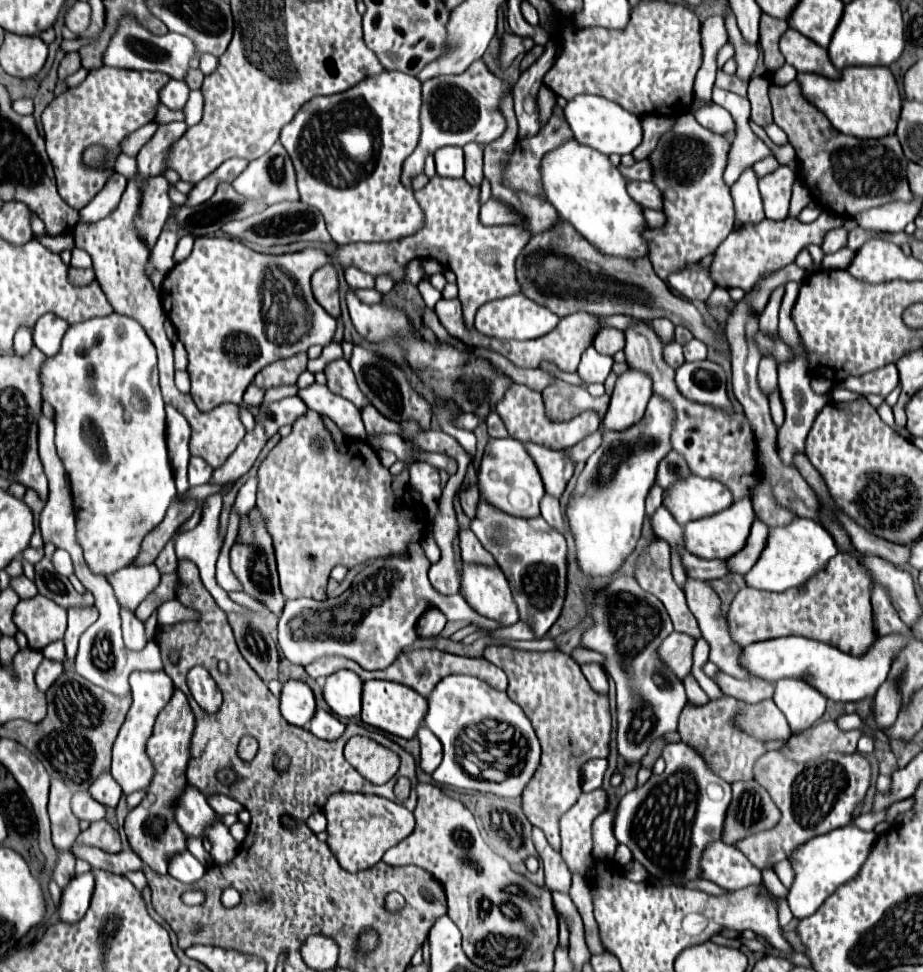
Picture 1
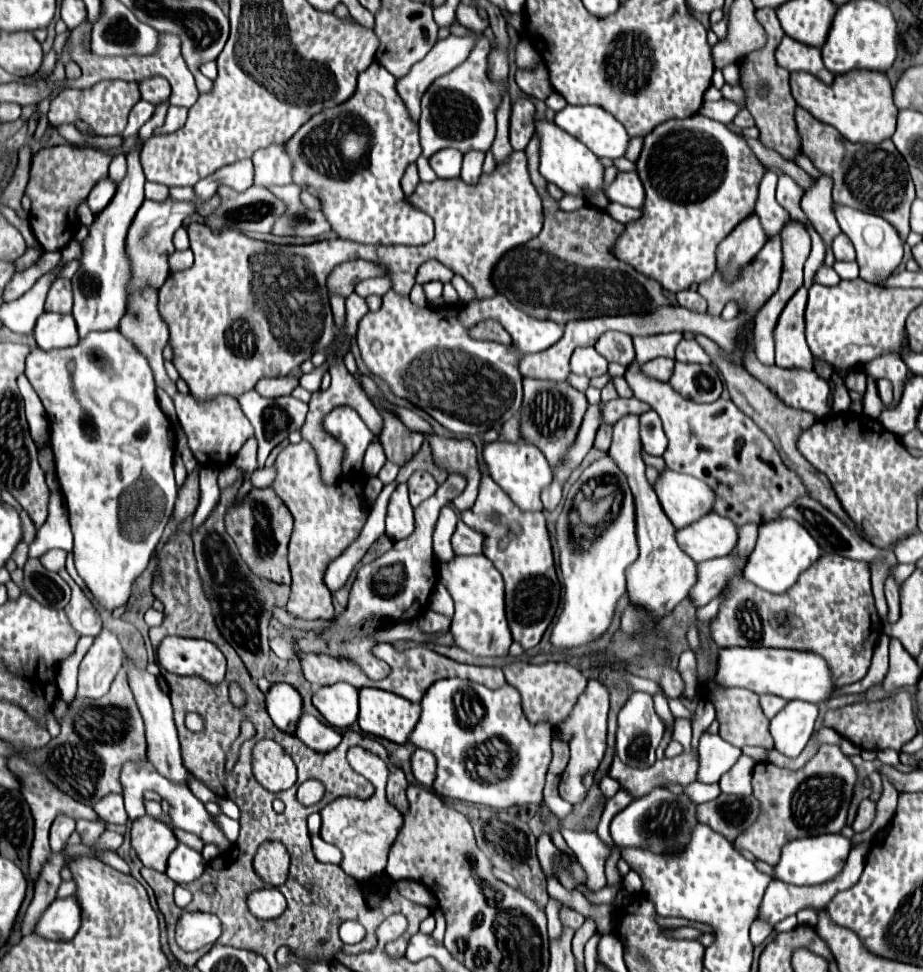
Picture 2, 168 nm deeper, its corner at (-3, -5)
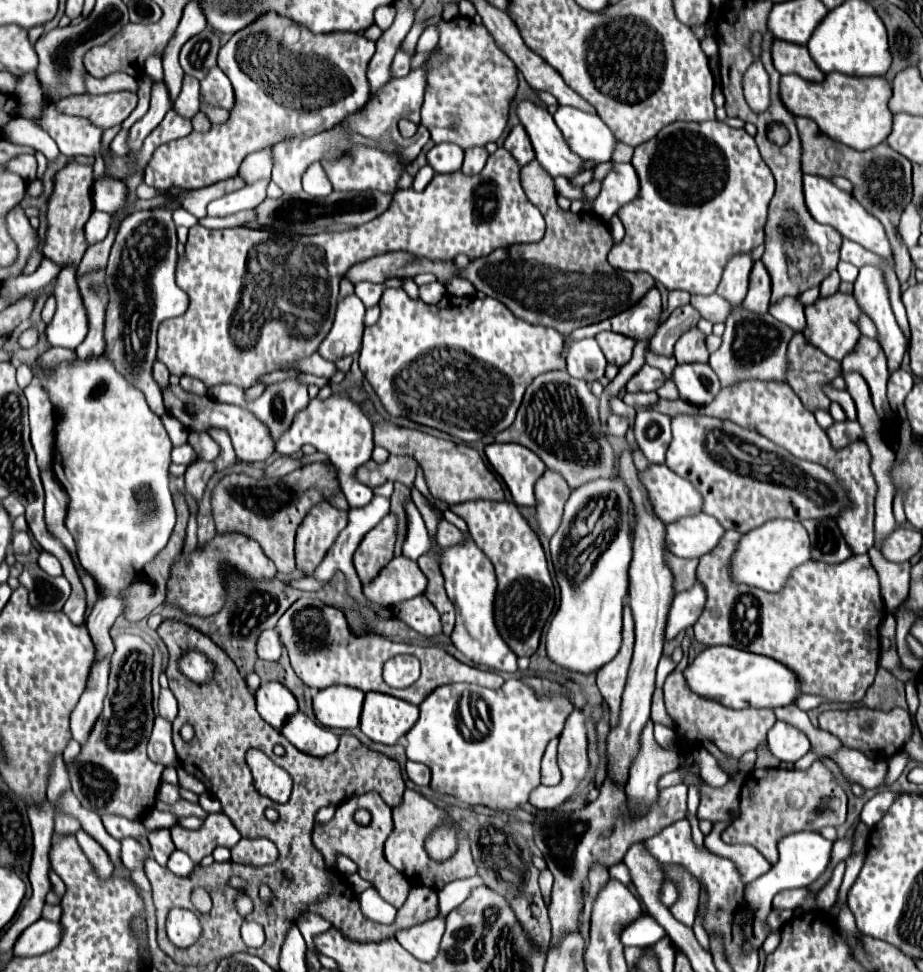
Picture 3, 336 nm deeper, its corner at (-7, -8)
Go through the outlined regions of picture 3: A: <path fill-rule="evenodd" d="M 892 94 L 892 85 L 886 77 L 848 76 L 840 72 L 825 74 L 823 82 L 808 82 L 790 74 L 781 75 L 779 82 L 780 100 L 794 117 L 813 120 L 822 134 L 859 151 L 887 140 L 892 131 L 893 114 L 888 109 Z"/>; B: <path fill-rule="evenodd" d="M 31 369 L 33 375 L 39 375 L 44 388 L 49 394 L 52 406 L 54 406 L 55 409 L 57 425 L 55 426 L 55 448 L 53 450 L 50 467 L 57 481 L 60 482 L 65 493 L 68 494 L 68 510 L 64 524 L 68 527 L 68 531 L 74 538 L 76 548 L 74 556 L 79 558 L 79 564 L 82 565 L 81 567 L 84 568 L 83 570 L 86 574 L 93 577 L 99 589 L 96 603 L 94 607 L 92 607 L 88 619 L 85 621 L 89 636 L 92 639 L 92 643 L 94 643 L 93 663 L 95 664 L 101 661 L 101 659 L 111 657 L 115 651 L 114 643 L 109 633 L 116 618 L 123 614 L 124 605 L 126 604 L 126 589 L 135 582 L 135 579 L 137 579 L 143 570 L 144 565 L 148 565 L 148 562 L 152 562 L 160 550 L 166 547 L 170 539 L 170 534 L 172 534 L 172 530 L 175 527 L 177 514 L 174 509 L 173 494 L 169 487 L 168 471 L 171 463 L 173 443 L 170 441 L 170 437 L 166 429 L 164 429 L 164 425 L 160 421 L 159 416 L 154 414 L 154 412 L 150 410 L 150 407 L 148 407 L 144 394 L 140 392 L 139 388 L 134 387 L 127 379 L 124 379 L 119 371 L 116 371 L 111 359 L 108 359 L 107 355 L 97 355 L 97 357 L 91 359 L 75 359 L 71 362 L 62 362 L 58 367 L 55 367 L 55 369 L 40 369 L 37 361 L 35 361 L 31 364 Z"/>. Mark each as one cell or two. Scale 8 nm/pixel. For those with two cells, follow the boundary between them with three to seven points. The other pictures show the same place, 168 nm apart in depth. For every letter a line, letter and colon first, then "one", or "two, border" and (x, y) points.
A: one
B: one

